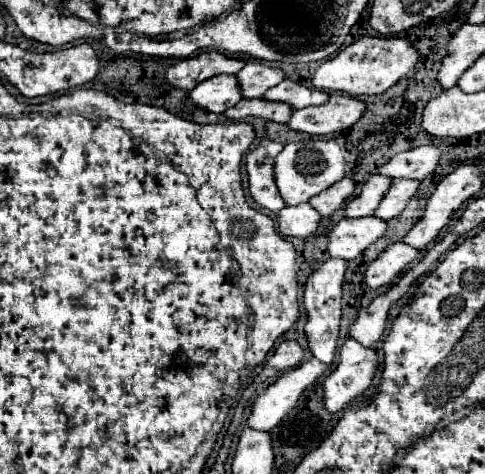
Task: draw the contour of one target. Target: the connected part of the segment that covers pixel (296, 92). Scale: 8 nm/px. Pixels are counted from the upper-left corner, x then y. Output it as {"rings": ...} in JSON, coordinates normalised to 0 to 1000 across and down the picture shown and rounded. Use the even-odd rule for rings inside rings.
{"rings":[[[581,169],[573,181],[548,190],[540,207],[553,211],[553,215],[586,215],[586,219],[602,224],[606,232],[614,232],[614,228],[656,224],[656,219],[672,215],[676,211],[676,194],[652,190],[652,186],[635,186],[635,181],[619,177],[619,173]]]}

